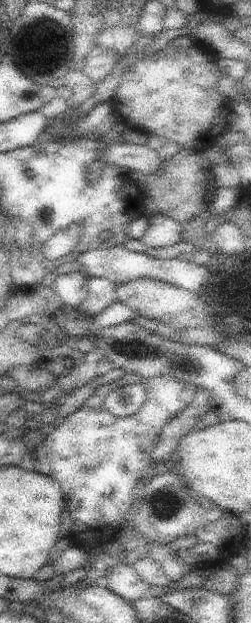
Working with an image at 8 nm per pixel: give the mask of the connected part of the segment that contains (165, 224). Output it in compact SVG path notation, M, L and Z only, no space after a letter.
M165 213L143 214L148 221L148 229L145 231L138 245L146 245L153 249L161 249L179 243L183 240L183 225L171 219Z

